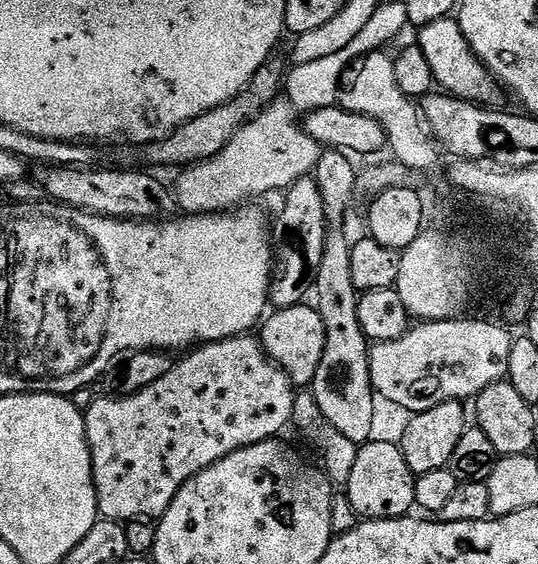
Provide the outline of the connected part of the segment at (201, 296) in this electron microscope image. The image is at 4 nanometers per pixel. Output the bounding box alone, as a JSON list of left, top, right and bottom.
[68,208,274,360]

